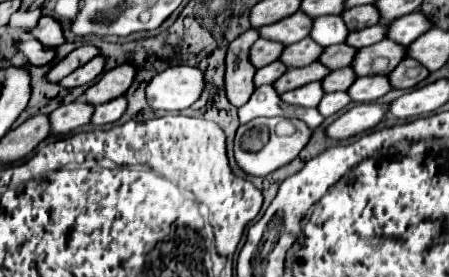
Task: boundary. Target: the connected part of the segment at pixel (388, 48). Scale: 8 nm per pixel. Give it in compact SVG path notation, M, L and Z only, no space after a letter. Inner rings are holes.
M381 40L375 46L361 48L355 56L355 62L351 68L359 76L371 76L371 74L389 74L395 70L395 66L405 58L407 48L399 46L397 42L391 40Z

